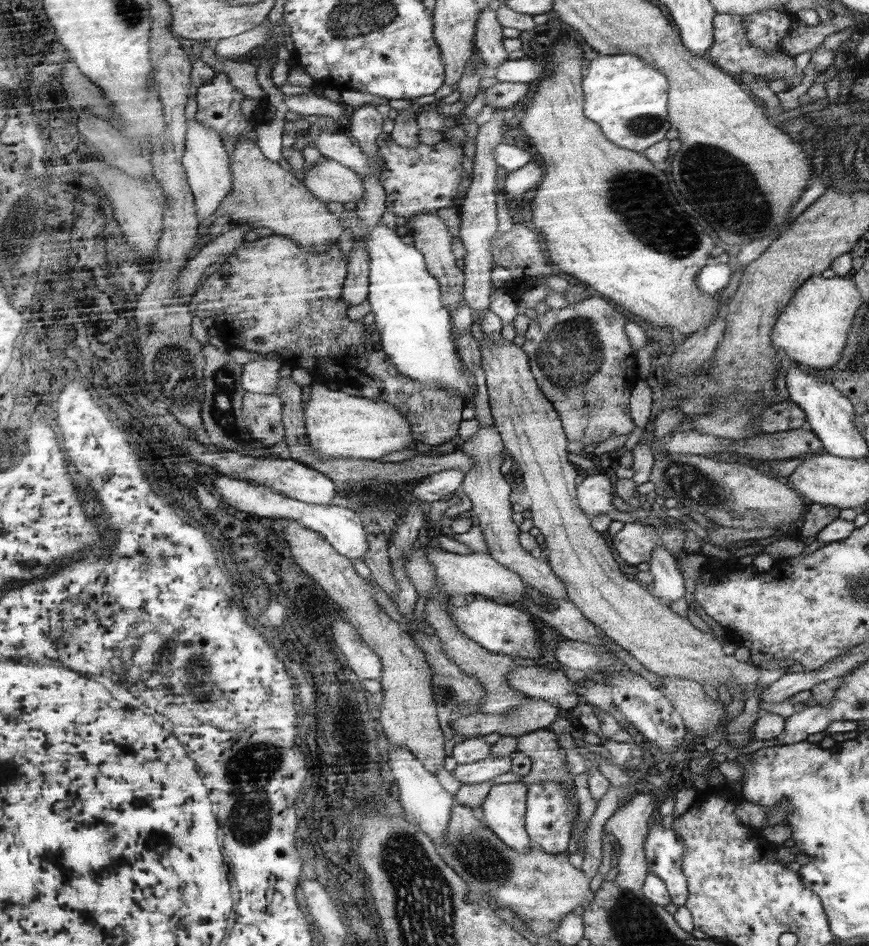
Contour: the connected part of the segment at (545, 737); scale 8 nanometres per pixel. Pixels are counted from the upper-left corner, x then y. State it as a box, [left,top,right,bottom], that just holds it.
[517,729,574,786]

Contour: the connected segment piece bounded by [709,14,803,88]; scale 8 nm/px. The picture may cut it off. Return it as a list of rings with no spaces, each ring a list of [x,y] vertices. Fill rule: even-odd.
[[[717,14],[713,18],[715,44],[711,46],[710,56],[722,70],[728,74],[750,73],[755,77],[768,78],[768,80],[784,80],[788,88],[794,88],[800,84],[803,76],[797,67],[795,57],[780,49],[774,49],[768,54],[762,47],[758,47],[749,41],[747,28],[744,27],[743,15],[737,14]]]

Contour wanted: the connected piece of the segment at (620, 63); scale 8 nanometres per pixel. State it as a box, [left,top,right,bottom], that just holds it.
[582,54,670,153]

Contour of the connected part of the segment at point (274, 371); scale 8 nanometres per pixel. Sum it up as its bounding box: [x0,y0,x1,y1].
[240,354,283,394]

